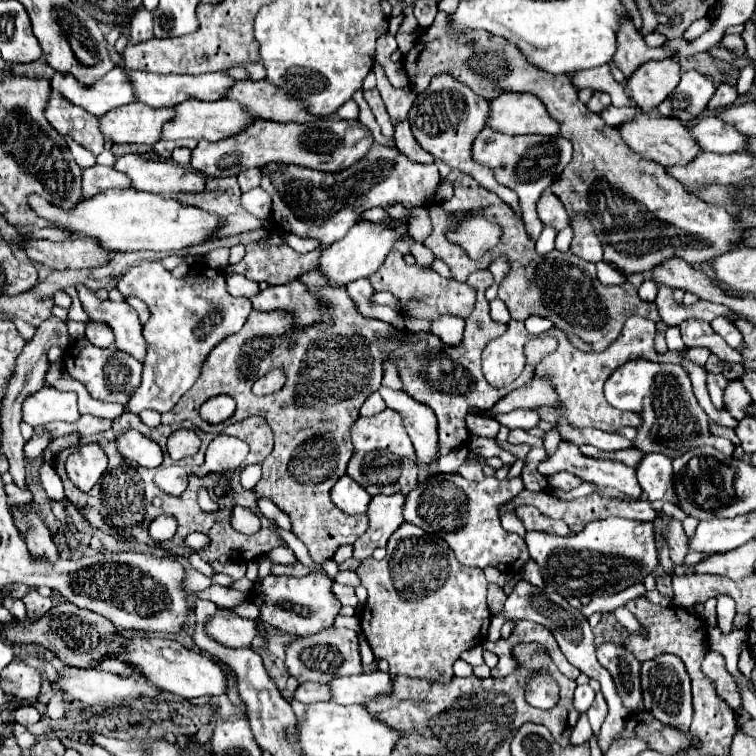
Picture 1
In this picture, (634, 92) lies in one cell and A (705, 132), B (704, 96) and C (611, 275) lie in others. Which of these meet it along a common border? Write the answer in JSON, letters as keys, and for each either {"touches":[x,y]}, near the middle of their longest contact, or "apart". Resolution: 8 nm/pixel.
{"A":"apart","B":{"touches":[671,91]},"C":"apart"}

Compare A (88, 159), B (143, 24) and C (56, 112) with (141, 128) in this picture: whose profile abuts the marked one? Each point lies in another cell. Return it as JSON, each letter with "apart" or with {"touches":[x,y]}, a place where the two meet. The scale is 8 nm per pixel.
{"A":"apart","B":"apart","C":{"touches":[101,132]}}

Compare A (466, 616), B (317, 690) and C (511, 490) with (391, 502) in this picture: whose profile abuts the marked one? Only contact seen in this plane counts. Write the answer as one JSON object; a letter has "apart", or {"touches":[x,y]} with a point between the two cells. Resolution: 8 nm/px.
{"A":{"touches":[393,532]},"B":"apart","C":{"touches":[401,509]}}

